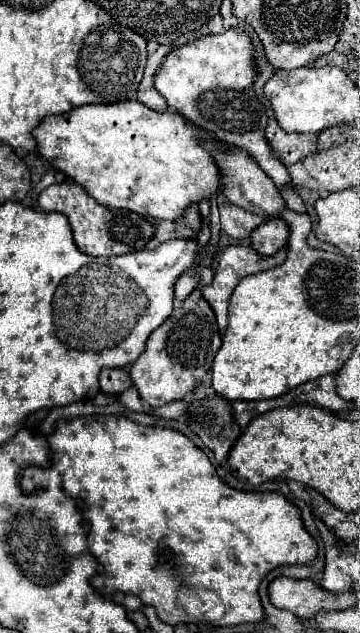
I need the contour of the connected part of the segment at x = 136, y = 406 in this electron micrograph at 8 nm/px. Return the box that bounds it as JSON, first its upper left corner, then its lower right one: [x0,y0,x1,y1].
[118,388,144,412]

